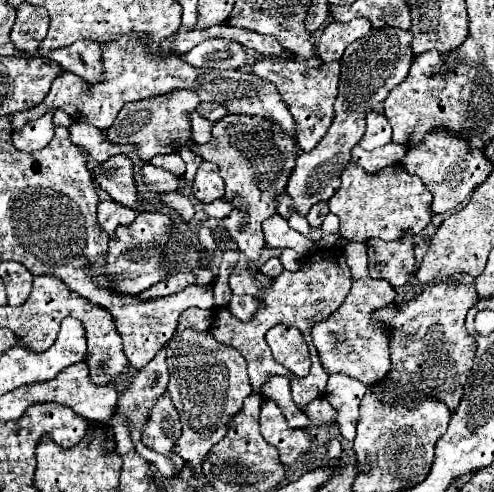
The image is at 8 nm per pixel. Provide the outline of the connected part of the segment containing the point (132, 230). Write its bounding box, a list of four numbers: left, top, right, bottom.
[95,212,185,294]

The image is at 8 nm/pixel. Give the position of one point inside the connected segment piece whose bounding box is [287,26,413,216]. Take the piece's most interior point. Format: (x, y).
(372, 66)

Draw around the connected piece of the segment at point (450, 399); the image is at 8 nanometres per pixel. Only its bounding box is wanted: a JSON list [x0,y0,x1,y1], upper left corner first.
[375,282,477,410]

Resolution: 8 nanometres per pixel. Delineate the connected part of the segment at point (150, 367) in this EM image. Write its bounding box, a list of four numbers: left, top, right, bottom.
[115,352,177,476]

